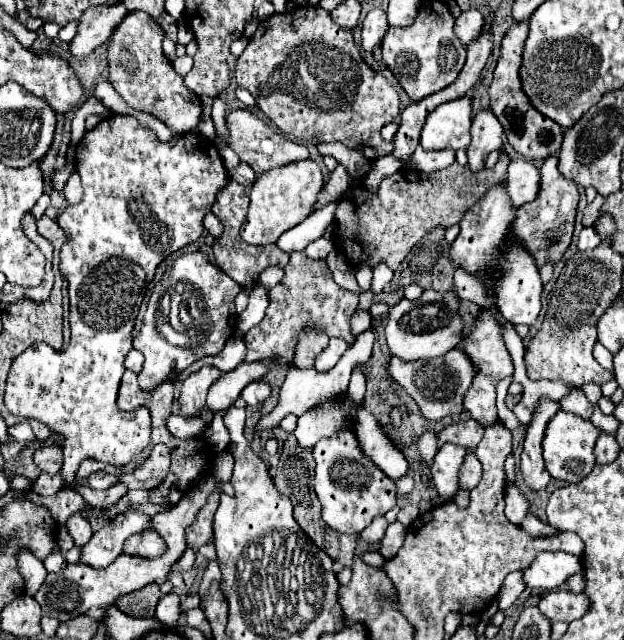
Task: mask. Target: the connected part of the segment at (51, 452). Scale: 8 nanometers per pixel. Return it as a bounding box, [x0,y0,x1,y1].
[34,447,62,475]

